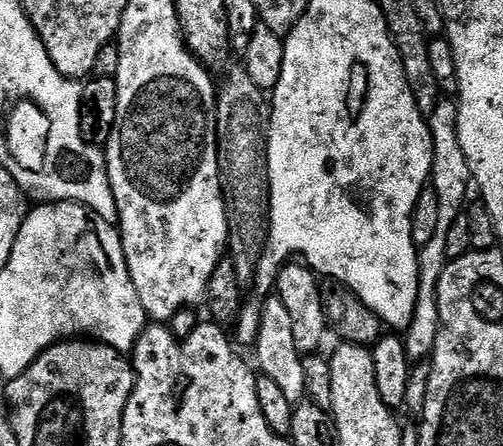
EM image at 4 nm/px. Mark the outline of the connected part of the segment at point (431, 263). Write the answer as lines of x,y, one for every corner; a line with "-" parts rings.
439,98
437,105
428,117
430,136
432,137
432,169
429,186
436,193
436,201
440,201
440,222
436,224
436,233
426,247
421,248
418,257
418,296
416,297
416,313
410,326
405,328
404,342
406,352
411,361
425,360
436,345
436,333
440,325
440,309
438,308
438,286
440,273
447,265
446,242
448,229
458,215
463,214
466,194
472,191
472,180
468,169
468,157
464,157
464,149
460,149
458,136
458,104
453,98

